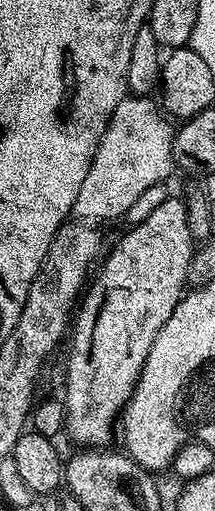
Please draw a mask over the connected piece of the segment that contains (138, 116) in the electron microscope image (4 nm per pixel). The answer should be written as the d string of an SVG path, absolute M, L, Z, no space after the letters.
M128 95L121 103L117 103L117 111L109 119L109 127L93 155L93 163L89 167L89 175L85 175L85 183L81 183L81 191L77 191L77 203L73 210L76 218L87 223L100 223L111 221L114 217L126 218L129 207L141 199L141 194L149 187L164 184L170 175L171 169L176 168L173 159L173 139L175 129L167 122L168 114L158 105L151 102L150 96L136 97Z

